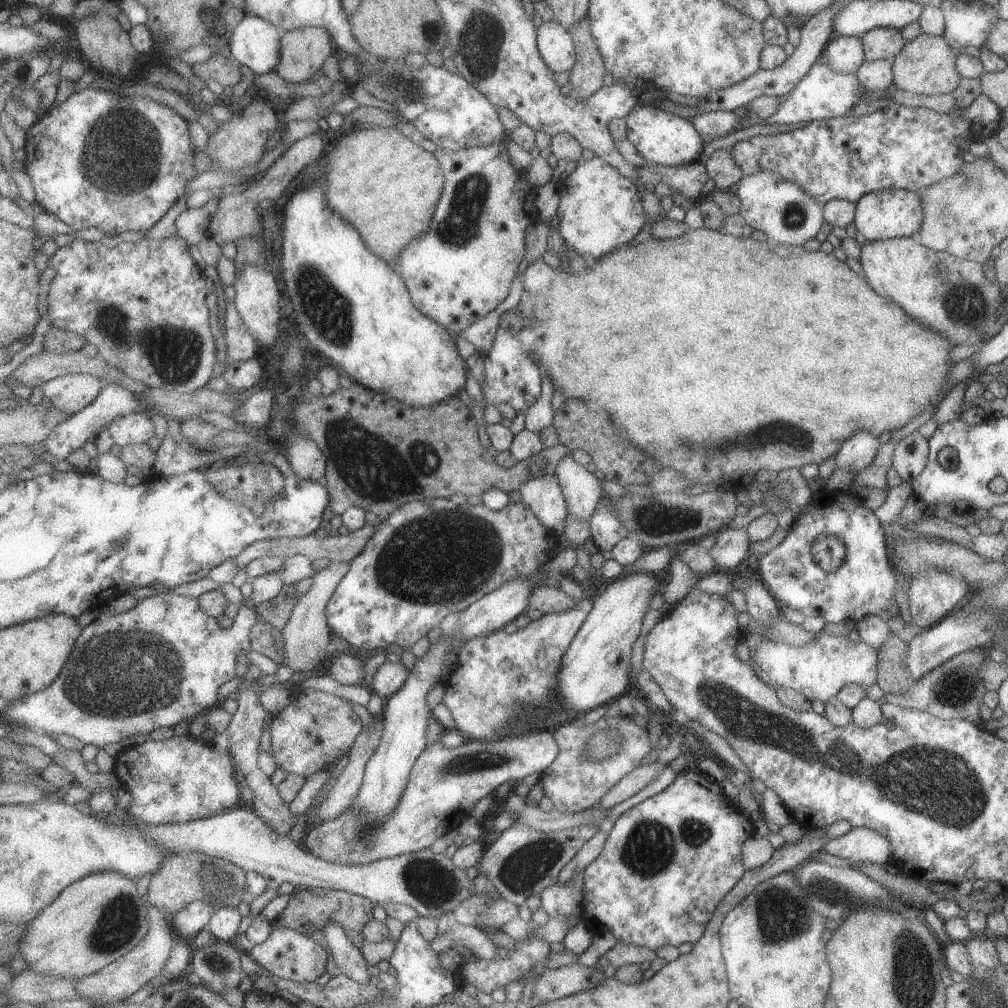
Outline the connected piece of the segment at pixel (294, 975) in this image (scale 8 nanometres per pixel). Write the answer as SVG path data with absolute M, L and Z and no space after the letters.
M276 928L272 938L255 945L249 955L262 966L266 974L270 974L274 979L299 983L313 983L320 980L328 972L328 962L330 962L328 948L320 946L314 938L304 936L292 928Z

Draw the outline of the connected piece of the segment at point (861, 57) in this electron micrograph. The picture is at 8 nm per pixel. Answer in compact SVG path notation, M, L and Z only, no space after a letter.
M834 36L820 54L820 62L830 66L830 70L842 74L855 74L865 61L864 47L859 36Z

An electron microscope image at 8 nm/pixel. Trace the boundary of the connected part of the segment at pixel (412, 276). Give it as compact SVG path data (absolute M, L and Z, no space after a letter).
M507 142L459 151L439 148L436 156L444 166L447 188L432 222L432 232L426 238L412 242L395 267L406 278L416 306L430 318L435 318L446 330L456 334L486 318L510 296L514 280L518 278L518 270L529 251L528 228L541 216L539 194L530 182L529 173L514 166Z

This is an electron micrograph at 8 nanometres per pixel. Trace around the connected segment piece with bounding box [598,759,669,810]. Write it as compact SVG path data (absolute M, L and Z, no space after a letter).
M656 760L656 762L649 765L638 766L634 770L631 770L610 793L600 801L598 808L612 808L621 802L624 802L627 798L630 798L633 794L640 792L641 788L644 788L647 784L650 784L662 770L666 770L669 765L664 765L662 760Z

